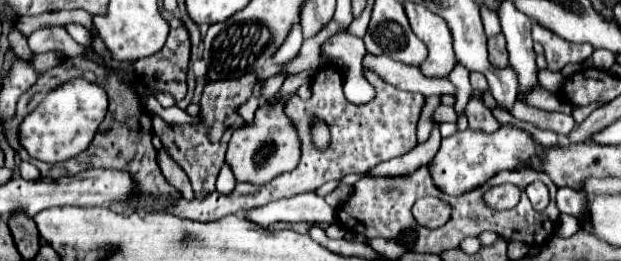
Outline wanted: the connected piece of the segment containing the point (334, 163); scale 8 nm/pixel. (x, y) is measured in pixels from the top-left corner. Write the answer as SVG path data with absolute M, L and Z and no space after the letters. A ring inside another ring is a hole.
M326 63L326 67L320 67L320 71L314 75L312 99L302 101L302 99L292 97L288 101L286 113L296 121L300 139L302 139L302 157L294 171L282 173L266 185L236 183L236 187L228 195L212 191L204 199L194 199L194 201L186 201L184 197L180 197L180 199L170 201L162 211L172 213L182 219L198 219L198 221L212 221L230 213L246 213L250 209L262 207L282 197L294 197L300 193L316 191L326 181L342 179L348 173L364 173L382 161L388 161L392 157L404 155L410 149L414 149L418 143L416 125L424 107L424 95L398 91L396 87L384 83L372 71L364 71L364 75L376 89L376 97L370 103L355 105L346 100L342 93L342 73L332 63ZM312 119L324 121L330 129L330 145L324 151L320 151L312 143Z

